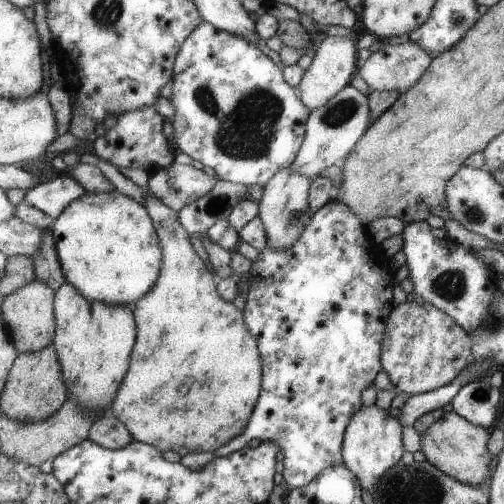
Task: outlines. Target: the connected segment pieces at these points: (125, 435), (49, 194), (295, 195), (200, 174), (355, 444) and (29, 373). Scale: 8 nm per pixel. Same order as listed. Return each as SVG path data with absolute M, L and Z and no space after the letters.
M113 410L107 411L98 421L95 421L90 439L114 450L124 448L133 441L128 428L124 426L124 422L116 416Z
M61 174L52 181L40 183L30 189L24 200L58 219L74 200L84 196L88 191L76 177Z
M292 165L276 172L262 189L262 199L259 202L259 217L267 232L267 246L272 250L286 250L296 244L304 230L311 222L310 188L312 181L300 172L296 172Z
M173 163L164 168L150 171L148 188L158 200L162 200L168 208L179 211L208 194L218 177L209 176L202 169L190 165Z
M376 402L372 406L362 406L348 424L344 432L342 454L343 464L358 478L364 490L370 491L374 484L404 456L402 426L398 419L390 416L388 410L382 410Z
M55 344L40 352L21 353L12 369L1 404L4 414L18 422L44 422L58 414L70 397L64 367Z

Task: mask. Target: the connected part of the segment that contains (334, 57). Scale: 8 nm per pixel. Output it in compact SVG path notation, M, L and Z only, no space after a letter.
M327 35L318 46L316 54L312 54L312 64L305 70L297 86L297 90L300 90L300 98L311 111L324 106L350 82L354 70L356 70L356 48L350 36Z

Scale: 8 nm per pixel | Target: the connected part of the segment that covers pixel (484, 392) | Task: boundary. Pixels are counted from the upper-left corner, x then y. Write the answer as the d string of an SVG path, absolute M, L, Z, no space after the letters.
M489 380L468 382L460 388L460 392L452 399L453 410L462 418L468 419L468 422L476 424L476 426L483 426L489 428L498 414L500 408L500 400L502 400L502 392L498 388L490 385Z

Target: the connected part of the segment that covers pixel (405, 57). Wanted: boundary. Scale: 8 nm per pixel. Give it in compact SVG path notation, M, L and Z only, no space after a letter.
M382 41L377 52L371 53L366 62L360 62L358 76L372 88L372 91L393 91L408 92L426 72L432 62L432 56L418 44L412 41L400 45L392 45L388 41Z

